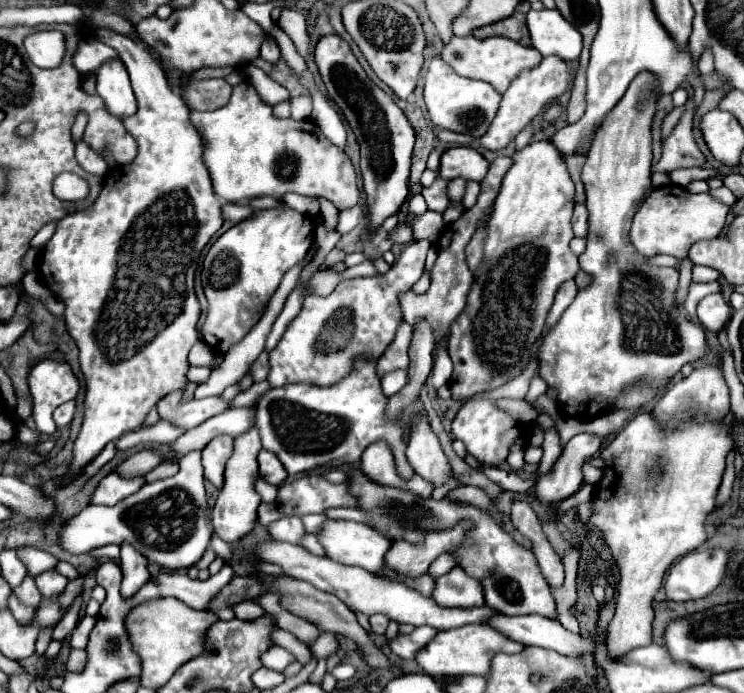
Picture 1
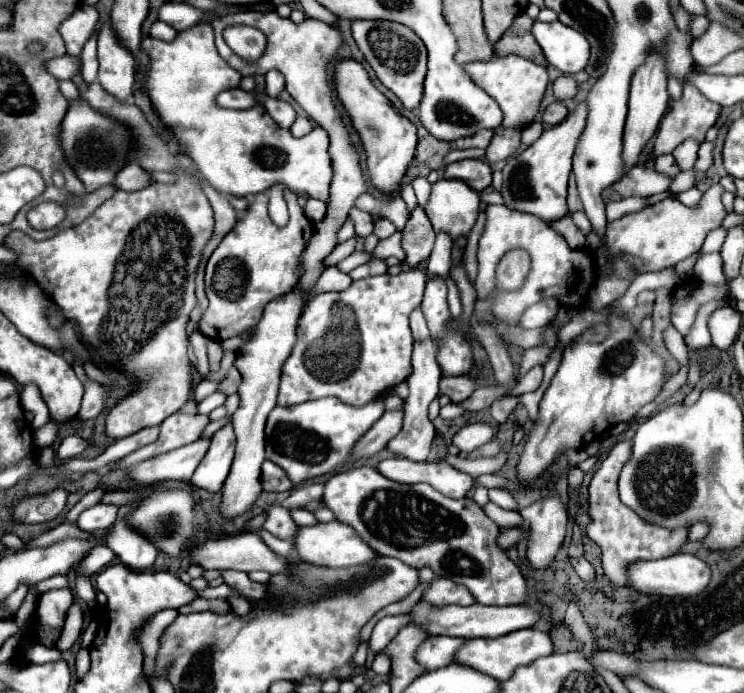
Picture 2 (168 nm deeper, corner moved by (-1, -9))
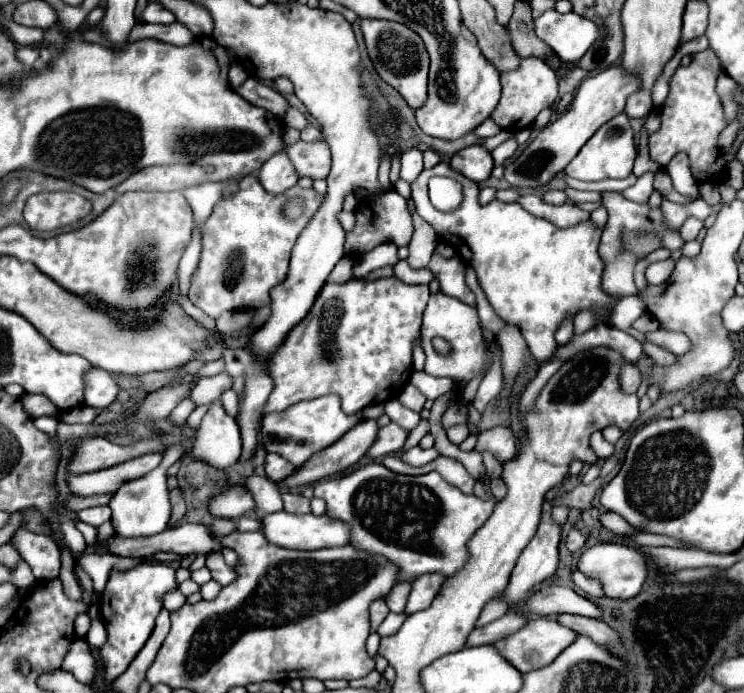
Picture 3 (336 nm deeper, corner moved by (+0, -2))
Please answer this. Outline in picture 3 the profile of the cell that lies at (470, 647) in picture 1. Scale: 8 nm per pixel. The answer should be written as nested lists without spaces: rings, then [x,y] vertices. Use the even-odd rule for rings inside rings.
[[[531,618],[521,630],[517,630],[517,632],[513,632],[513,634],[509,634],[509,636],[505,636],[505,638],[501,638],[501,640],[497,640],[495,644],[491,644],[491,646],[495,646],[495,650],[509,662],[509,664],[513,664],[513,668],[517,668],[519,672],[531,672],[531,670],[537,670],[537,668],[543,668],[545,664],[551,664],[573,640],[575,640],[577,636],[573,636],[573,632],[569,632],[569,628],[565,628],[565,626],[561,626],[557,620],[551,620],[551,618]]]

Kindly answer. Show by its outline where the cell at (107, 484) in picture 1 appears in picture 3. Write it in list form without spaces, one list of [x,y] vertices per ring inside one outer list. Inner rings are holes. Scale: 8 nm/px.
[[[95,506],[95,508],[85,508],[79,512],[79,520],[87,522],[91,526],[101,526],[111,518],[111,508],[109,506]]]

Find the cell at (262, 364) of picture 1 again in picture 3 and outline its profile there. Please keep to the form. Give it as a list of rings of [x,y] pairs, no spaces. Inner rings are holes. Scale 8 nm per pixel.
[[[217,374],[217,376],[209,376],[209,378],[201,378],[191,394],[191,400],[199,404],[209,404],[213,400],[219,400],[221,398],[221,392],[229,390],[233,386],[231,382],[231,376],[229,374]]]

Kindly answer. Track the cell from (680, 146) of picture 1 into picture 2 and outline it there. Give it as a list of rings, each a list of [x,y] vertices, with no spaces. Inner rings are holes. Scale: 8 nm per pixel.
[[[634,165],[612,189],[620,197],[650,197],[654,193],[664,193],[670,187],[672,179],[656,173],[654,169],[644,169],[642,165]]]

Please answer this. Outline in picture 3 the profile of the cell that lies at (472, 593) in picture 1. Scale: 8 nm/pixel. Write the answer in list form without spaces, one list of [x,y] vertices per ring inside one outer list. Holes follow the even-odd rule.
[[[423,574],[413,582],[413,590],[411,596],[407,600],[407,614],[413,614],[417,610],[425,610],[431,606],[431,602],[435,600],[435,596],[439,594],[443,582],[447,578],[443,574]]]

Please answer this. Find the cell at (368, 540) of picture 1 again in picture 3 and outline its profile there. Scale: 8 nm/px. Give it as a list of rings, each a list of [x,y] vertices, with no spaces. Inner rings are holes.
[[[285,510],[277,514],[269,514],[263,520],[263,534],[269,542],[283,546],[283,548],[293,548],[293,550],[321,550],[321,548],[335,548],[335,546],[347,546],[351,544],[351,526],[329,518],[327,514],[315,516],[315,514],[289,514]]]

